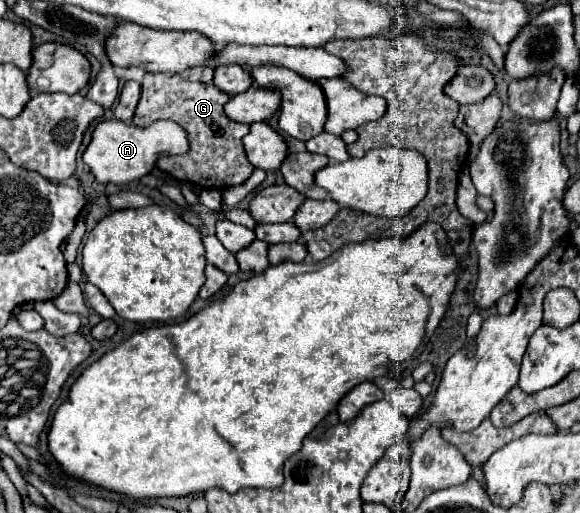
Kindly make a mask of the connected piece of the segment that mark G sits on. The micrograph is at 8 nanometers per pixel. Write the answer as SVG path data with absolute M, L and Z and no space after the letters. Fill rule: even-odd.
M146 74L142 80L142 98L138 102L132 122L136 126L150 126L154 120L164 118L180 124L186 130L190 150L178 156L160 156L156 162L156 166L170 178L178 182L188 180L192 184L204 184L210 188L238 186L248 180L254 170L242 148L242 136L248 134L250 126L238 124L224 116L224 104L228 100L230 96L220 92L214 84L190 82L182 76Z

